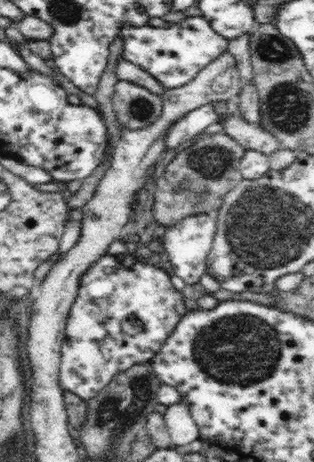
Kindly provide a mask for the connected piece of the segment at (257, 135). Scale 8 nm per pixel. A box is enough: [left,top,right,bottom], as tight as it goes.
[217,114,281,155]

